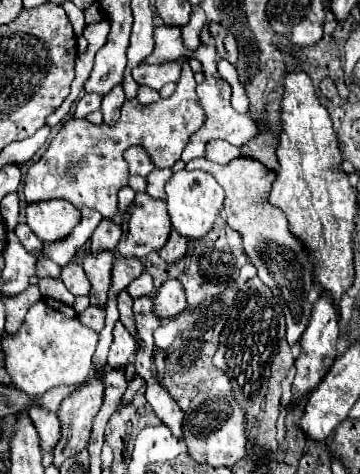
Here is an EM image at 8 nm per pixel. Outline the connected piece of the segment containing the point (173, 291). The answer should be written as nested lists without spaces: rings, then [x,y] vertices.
[[[165,282],[155,298],[153,298],[153,314],[157,318],[173,318],[177,316],[179,312],[183,312],[187,308],[187,302],[185,302],[185,292],[183,292],[183,286],[179,282]]]

